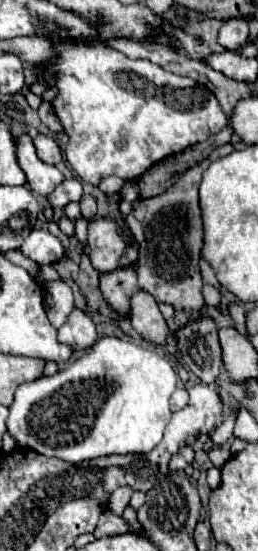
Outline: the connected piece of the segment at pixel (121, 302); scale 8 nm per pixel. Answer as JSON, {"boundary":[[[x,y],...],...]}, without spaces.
{"boundary":[[[230,144],[216,148],[206,160],[186,170],[174,186],[164,194],[154,198],[138,198],[132,204],[132,212],[126,218],[134,240],[138,242],[138,262],[136,266],[116,268],[112,272],[100,272],[100,292],[106,304],[120,316],[130,316],[130,298],[144,290],[156,298],[160,304],[170,304],[174,310],[204,310],[206,302],[202,298],[202,276],[198,268],[202,250],[202,218],[198,206],[198,186],[202,172],[212,160],[230,154],[234,148]]]}

